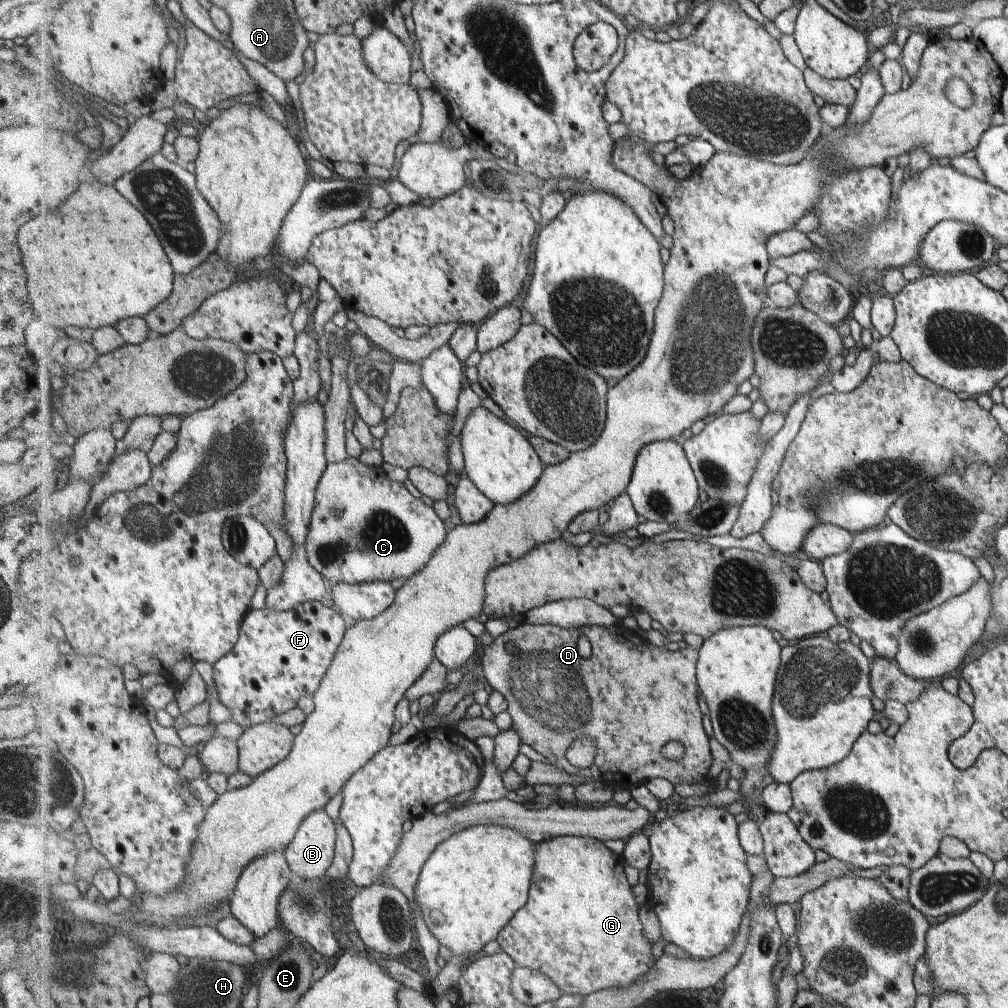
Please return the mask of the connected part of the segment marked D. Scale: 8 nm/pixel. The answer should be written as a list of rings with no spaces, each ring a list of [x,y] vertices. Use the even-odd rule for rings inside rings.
[[[523,621],[518,627],[498,636],[488,648],[483,649],[480,659],[487,682],[493,689],[503,693],[507,701],[510,702],[509,713],[513,718],[513,727],[515,732],[519,732],[523,744],[531,746],[544,756],[551,765],[566,771],[568,774],[581,775],[587,780],[602,779],[605,774],[615,774],[615,778],[617,776],[621,778],[621,774],[623,774],[623,782],[631,784],[632,787],[639,787],[640,785],[645,786],[649,781],[657,778],[667,779],[673,785],[701,783],[705,781],[705,777],[711,770],[709,767],[713,762],[713,752],[710,754],[709,736],[703,728],[703,712],[701,712],[701,704],[699,704],[699,698],[702,694],[698,684],[699,652],[700,650],[695,650],[693,646],[688,645],[681,650],[675,650],[675,652],[669,650],[669,648],[657,648],[635,630],[629,630],[621,624],[565,629],[556,625],[535,625]],[[580,737],[589,737],[597,744],[596,762],[587,769],[577,768],[567,759],[569,748]],[[671,741],[679,742],[684,747],[684,755],[679,760],[670,760],[663,756],[663,746]]]

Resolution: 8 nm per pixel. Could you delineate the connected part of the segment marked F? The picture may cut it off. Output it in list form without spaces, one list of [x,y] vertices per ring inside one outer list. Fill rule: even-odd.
[[[324,601],[305,602],[289,612],[252,609],[242,623],[235,650],[214,665],[220,702],[230,711],[232,721],[245,727],[268,723],[297,707],[305,696],[314,696],[350,625]]]

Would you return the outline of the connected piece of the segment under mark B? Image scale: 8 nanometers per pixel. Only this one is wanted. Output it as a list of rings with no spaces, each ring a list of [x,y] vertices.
[[[315,810],[306,820],[303,820],[294,840],[284,851],[291,871],[295,877],[303,880],[323,880],[336,858],[338,844],[338,829],[333,818],[325,810]]]

